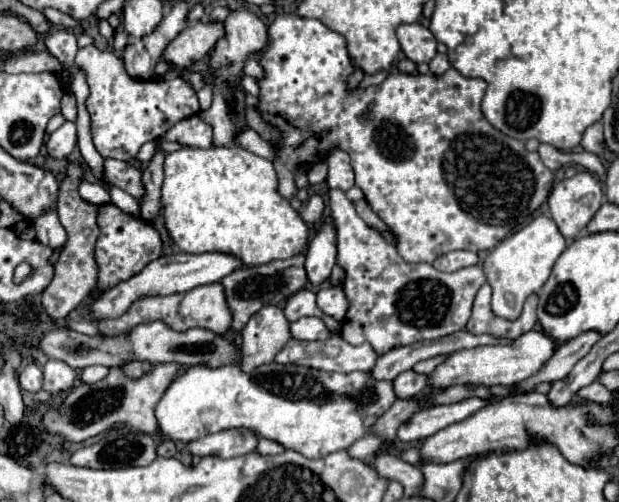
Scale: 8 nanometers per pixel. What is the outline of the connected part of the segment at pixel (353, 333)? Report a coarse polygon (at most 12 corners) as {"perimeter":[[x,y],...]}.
{"perimeter":[[329,190],[341,336],[385,354],[459,332],[483,268],[409,264]]}

